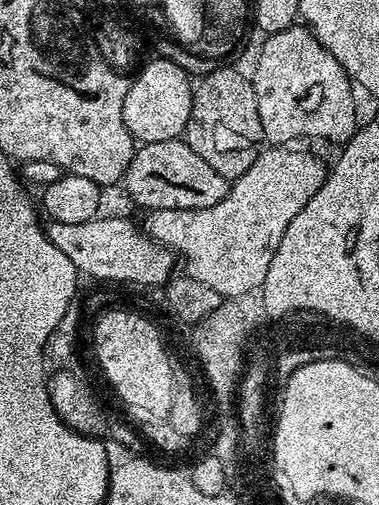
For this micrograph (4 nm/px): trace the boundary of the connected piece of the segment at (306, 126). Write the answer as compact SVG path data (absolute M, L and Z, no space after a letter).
M293 26L273 32L260 48L256 56L256 69L250 72L254 94L258 98L258 118L262 118L262 130L265 141L272 146L288 146L291 140L300 140L303 136L317 136L320 140L333 140L336 146L343 145L358 127L356 120L356 100L352 97L354 85L342 70L342 66L322 42L307 26Z

